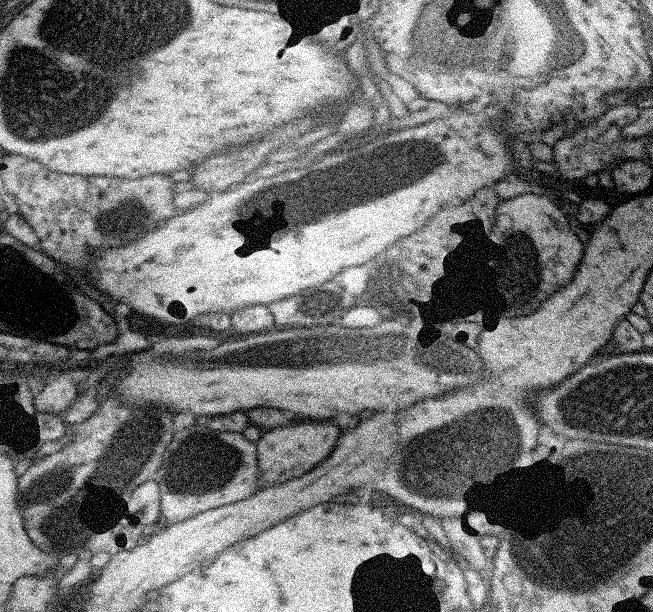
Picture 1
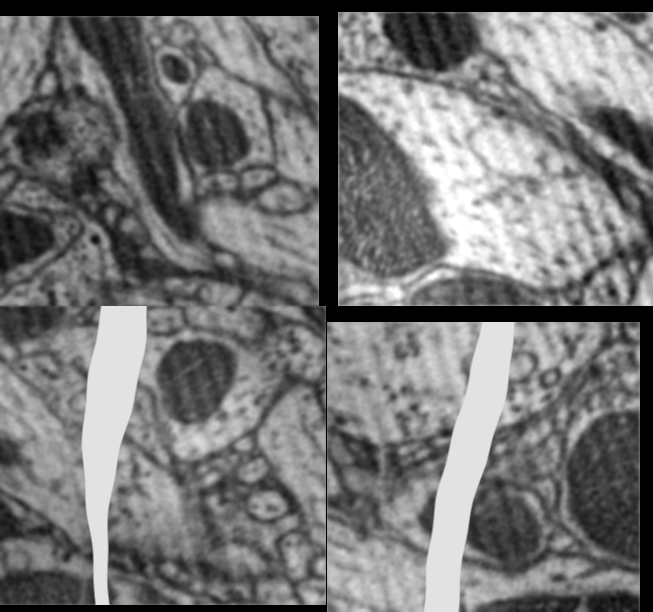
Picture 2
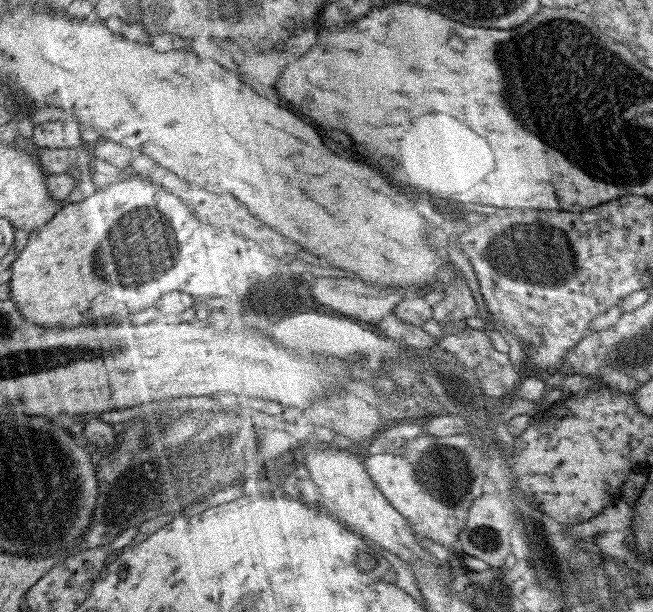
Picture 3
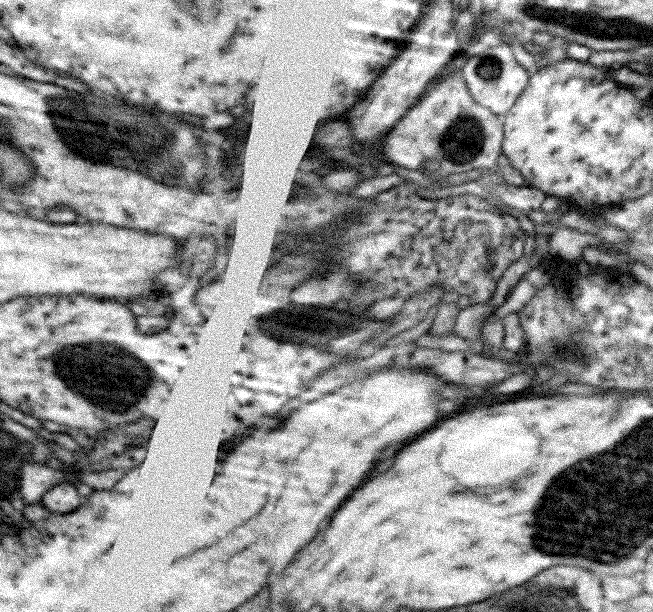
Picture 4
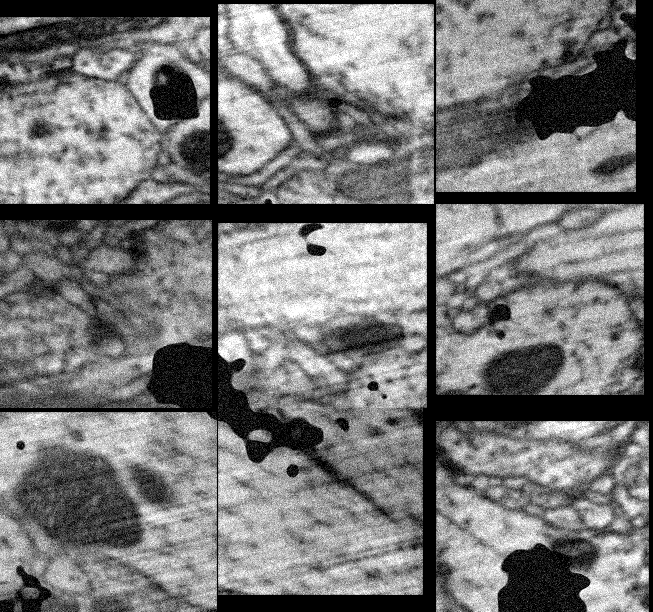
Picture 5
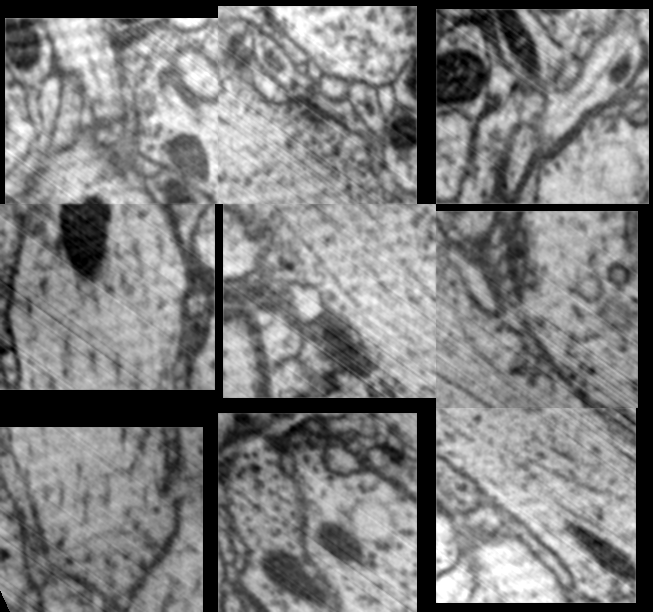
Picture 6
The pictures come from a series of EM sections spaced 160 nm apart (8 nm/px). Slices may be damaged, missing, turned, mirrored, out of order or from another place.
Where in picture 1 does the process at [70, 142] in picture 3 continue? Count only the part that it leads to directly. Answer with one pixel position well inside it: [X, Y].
[632, 177]

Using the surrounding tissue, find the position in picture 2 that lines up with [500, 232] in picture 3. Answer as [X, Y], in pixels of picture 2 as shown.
[457, 62]

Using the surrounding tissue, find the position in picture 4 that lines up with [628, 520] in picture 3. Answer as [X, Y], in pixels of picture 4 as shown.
[609, 62]

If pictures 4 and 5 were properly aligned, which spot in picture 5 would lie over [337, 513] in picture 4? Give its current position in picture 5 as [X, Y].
[327, 486]

